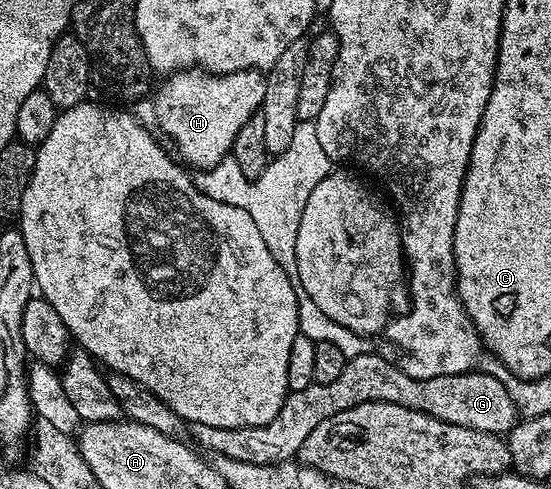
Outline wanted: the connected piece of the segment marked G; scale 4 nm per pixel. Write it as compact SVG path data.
M370 353L348 360L343 374L336 381L314 382L307 389L290 391L285 396L285 403L279 413L275 413L275 417L271 417L267 425L219 429L210 423L191 423L188 424L187 435L189 431L188 438L202 452L213 451L214 456L249 461L251 465L287 463L300 456L303 441L307 441L307 437L311 437L313 430L323 425L327 417L335 417L335 413L343 413L364 403L403 405L407 409L422 411L424 415L430 415L439 421L463 425L472 431L486 431L498 437L504 436L519 422L515 401L511 401L507 389L503 389L503 384L495 381L495 377L479 369L447 377L416 379L395 369L395 365L387 362L380 353Z

